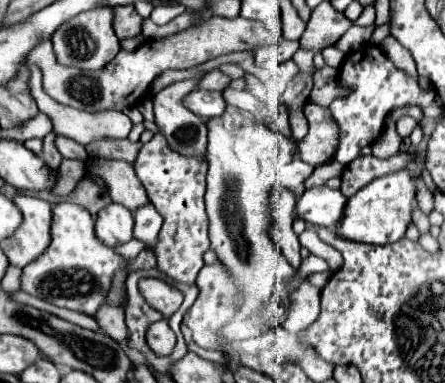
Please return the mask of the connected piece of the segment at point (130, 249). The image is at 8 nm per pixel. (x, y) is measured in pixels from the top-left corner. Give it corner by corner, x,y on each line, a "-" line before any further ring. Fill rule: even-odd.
131,239
129,243
125,243
125,245
119,245
119,247
115,247
123,257
127,257
127,259
133,259
141,249
145,247
145,243
143,241
139,241
139,239

